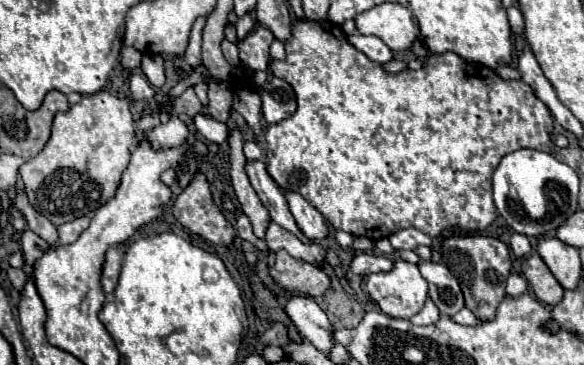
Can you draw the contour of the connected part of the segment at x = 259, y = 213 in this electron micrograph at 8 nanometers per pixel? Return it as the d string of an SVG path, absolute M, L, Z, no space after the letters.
M231 130L229 134L229 146L231 146L231 182L237 194L237 200L241 204L241 210L249 216L253 232L257 238L265 238L265 230L271 222L267 208L263 206L263 202L259 200L259 196L255 194L255 190L251 188L249 176L245 172L245 156L243 156L243 138L239 134L239 130Z

